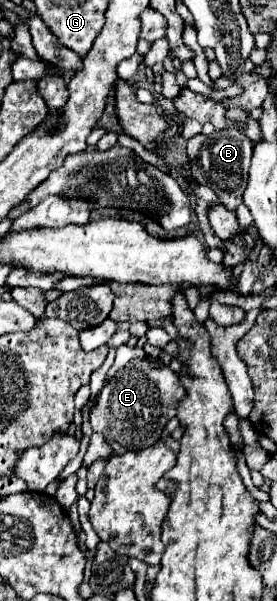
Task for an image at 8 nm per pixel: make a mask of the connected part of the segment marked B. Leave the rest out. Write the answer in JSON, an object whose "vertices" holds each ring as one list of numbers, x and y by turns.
{"vertices":[[237,128,217,130,211,136,197,134,187,140,187,158,191,166,191,176,199,184,209,186,227,210,235,210,243,202,245,184,249,180,251,152,253,152,253,142,245,134,237,132]]}

